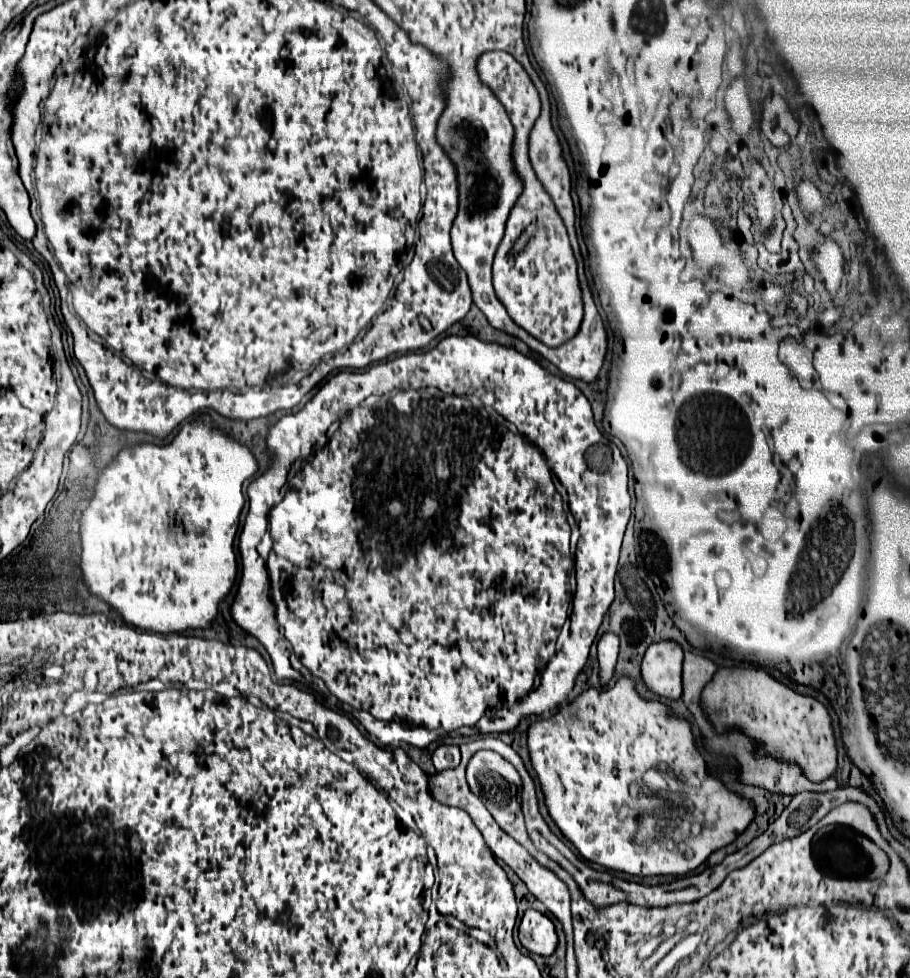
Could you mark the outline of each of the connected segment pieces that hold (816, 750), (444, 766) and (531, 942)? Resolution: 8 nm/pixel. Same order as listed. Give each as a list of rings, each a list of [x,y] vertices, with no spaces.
[[[721,668],[713,680],[705,686],[701,704],[705,712],[709,714],[709,720],[715,724],[719,732],[727,730],[725,726],[739,726],[745,734],[755,738],[757,742],[765,744],[769,752],[775,752],[783,760],[793,760],[797,762],[809,780],[821,782],[827,776],[833,776],[837,770],[837,740],[833,732],[833,720],[829,716],[829,710],[815,698],[807,694],[799,694],[785,686],[783,682],[775,680],[771,674],[759,668]]]
[[[441,744],[435,752],[433,752],[433,764],[437,768],[437,772],[441,770],[449,770],[449,768],[457,768],[461,760],[459,748],[457,746],[449,746],[449,744]]]
[[[527,910],[519,926],[519,940],[523,948],[539,956],[551,956],[557,948],[555,924],[537,910]]]

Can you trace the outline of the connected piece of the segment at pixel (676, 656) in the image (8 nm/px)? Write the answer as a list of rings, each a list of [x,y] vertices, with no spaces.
[[[661,640],[647,648],[641,674],[645,684],[665,698],[681,696],[681,668],[683,668],[683,648],[677,642]]]

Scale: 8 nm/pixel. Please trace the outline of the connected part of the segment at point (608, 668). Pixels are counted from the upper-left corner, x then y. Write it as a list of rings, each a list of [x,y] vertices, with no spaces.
[[[605,632],[597,644],[599,650],[599,670],[601,670],[601,682],[609,682],[613,676],[613,668],[617,662],[619,652],[619,638],[613,632]]]

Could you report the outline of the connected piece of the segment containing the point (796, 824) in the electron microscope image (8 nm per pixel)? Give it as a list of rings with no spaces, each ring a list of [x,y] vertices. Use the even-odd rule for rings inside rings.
[[[845,786],[845,788],[837,788],[835,792],[803,792],[803,794],[797,794],[797,796],[789,802],[789,806],[783,810],[783,814],[767,828],[767,832],[761,834],[761,836],[765,836],[765,848],[771,846],[771,844],[775,844],[775,842],[779,842],[779,840],[787,840],[787,838],[795,838],[795,836],[803,834],[807,828],[811,828],[813,824],[817,824],[825,814],[829,814],[829,810],[833,810],[835,806],[839,806],[839,804],[843,804],[843,802],[863,802],[865,806],[869,806],[871,812],[875,814],[875,818],[879,820],[877,824],[879,824],[881,834],[883,834],[883,836],[889,840],[889,844],[891,844],[893,836],[891,836],[891,832],[889,832],[889,828],[887,828],[887,814],[885,814],[883,806],[879,806],[863,788]],[[767,838],[771,838],[769,844],[767,844]]]

